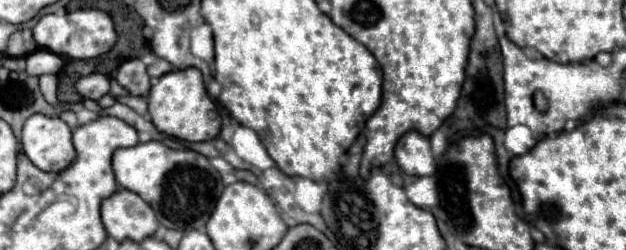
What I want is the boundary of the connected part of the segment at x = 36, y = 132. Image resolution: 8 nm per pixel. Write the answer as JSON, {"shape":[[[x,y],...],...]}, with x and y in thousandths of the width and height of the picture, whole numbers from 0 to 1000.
{"shape":[[[67,452],[45,468],[32,564],[45,636],[67,684],[99,684],[121,628],[115,524],[96,468]]]}

